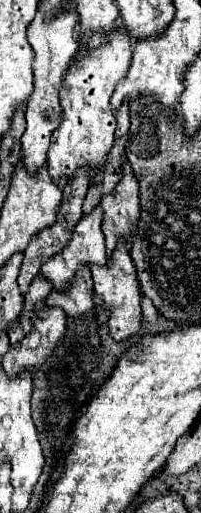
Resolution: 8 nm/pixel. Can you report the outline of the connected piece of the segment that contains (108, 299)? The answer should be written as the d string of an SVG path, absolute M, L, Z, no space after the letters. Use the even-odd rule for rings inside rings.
M118 241L116 249L108 257L106 265L90 265L90 269L92 269L92 279L94 279L94 291L102 295L104 303L112 311L110 321L108 321L110 335L116 341L124 341L124 339L136 335L140 331L140 321L142 321L140 285L138 285L138 279L136 279L136 267L132 263L132 257L130 257L130 251L128 251L128 243L126 241Z

